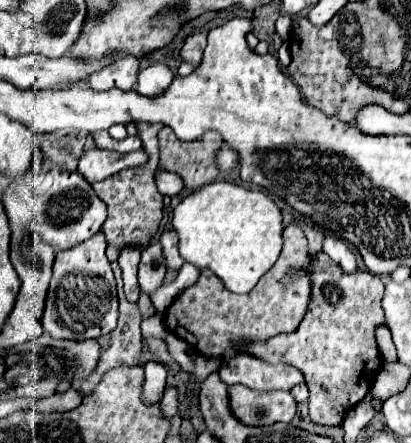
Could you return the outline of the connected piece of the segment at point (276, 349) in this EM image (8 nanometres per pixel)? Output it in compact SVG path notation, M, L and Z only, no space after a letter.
M318 253L312 261L312 299L310 307L304 315L304 321L294 333L282 333L268 341L252 341L244 345L246 353L252 353L254 357L260 357L268 363L278 363L282 359L286 365L296 367L310 389L308 399L308 415L318 425L342 425L344 413L358 405L364 395L370 391L374 375L378 373L382 359L376 345L376 327L386 325L384 311L382 311L382 281L378 275L372 275L370 271L356 271L352 275L344 273L328 255Z

